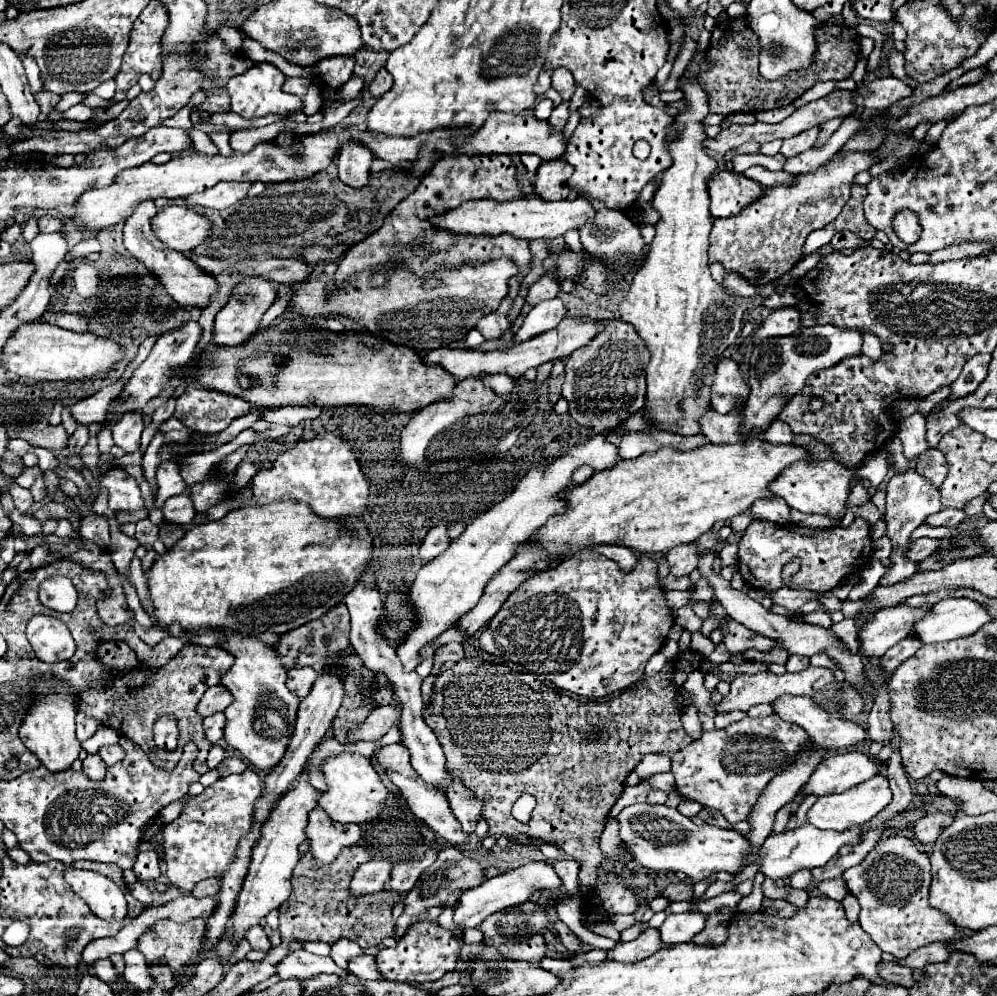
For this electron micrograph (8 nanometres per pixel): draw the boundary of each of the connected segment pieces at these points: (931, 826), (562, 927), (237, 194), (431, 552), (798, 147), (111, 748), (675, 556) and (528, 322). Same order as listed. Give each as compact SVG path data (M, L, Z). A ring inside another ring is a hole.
M929 815L929 817L921 819L913 827L915 841L919 841L919 843L935 843L939 839L939 835L943 833L943 829L951 825L951 821L953 821L951 815Z
M553 919L553 929L555 929L559 941L561 941L569 951L573 951L575 955L583 955L583 951L581 951L581 939L579 939L563 921Z
M221 181L217 185L213 185L207 191L201 193L193 193L187 197L187 201L191 205L203 205L203 207L211 207L211 209L225 209L241 199L247 197L251 189L251 183L237 183L237 181Z
M437 525L433 527L427 537L421 541L421 559L423 561L429 561L429 559L435 559L437 555L441 555L441 551L445 551L445 547L449 547L451 539L447 535L447 529L445 525Z
M813 127L813 129L803 131L801 135L795 135L795 137L785 139L785 141L783 141L783 147L781 147L781 153L783 153L785 157L799 155L799 153L803 153L803 151L807 151L807 149L813 147L817 135L819 135L819 127Z
M107 745L99 749L99 755L105 761L105 765L115 765L123 759L123 749L119 745Z
M691 543L691 545L679 545L679 547L673 547L667 555L665 555L669 567L671 567L671 573L673 575L689 575L695 567L697 567L697 547Z
M559 297L549 299L549 301L541 301L539 305L535 305L529 311L527 319L523 321L521 329L515 333L513 341L521 343L521 341L527 341L527 339L543 333L543 331L557 327L561 323L561 319L565 317L565 313L567 313L567 309Z

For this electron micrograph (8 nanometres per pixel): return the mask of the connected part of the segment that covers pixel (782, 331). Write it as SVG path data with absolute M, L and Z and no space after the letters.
M783 307L773 311L763 325L753 335L753 341L759 343L765 337L781 337L781 335L793 335L801 327L801 311L797 307Z

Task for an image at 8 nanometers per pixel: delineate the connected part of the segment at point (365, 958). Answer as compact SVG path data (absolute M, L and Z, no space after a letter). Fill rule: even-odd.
M359 955L353 957L347 965L349 973L361 977L361 979L381 979L381 973L377 971L377 963L373 955Z

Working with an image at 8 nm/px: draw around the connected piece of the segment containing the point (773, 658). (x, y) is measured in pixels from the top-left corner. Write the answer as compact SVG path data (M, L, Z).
M775 641L773 651L745 651L743 657L747 661L757 661L757 663L785 663L789 659L789 651L785 651L785 647L781 647L781 643Z

